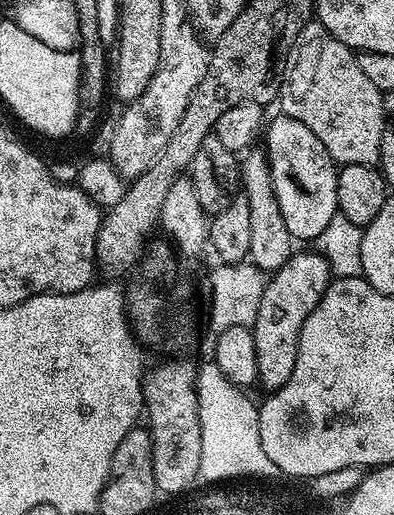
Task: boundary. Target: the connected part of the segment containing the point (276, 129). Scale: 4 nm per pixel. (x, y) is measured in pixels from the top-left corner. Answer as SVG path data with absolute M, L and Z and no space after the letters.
M285 115L269 118L268 124L264 129L264 152L266 159L270 163L270 174L272 175L272 187L276 195L276 203L280 203L280 215L284 219L284 227L288 227L291 238L295 242L313 242L321 235L324 227L331 222L332 217L338 212L338 200L336 199L336 187L338 186L339 166L328 155L324 143L304 127L296 119Z

